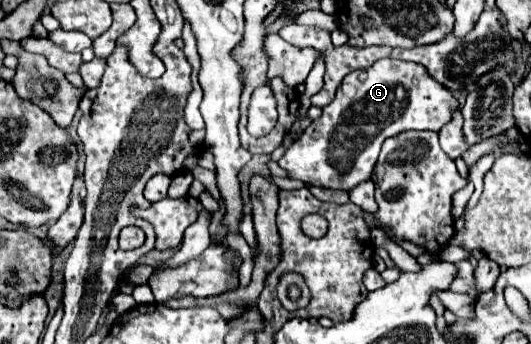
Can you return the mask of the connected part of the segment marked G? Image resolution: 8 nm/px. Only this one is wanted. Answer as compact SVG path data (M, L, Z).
M381 58L365 70L349 72L331 104L309 128L293 140L279 160L289 178L301 178L321 188L353 190L359 182L369 180L377 162L381 144L405 130L439 132L459 102L435 78L429 78L425 66L405 60Z

